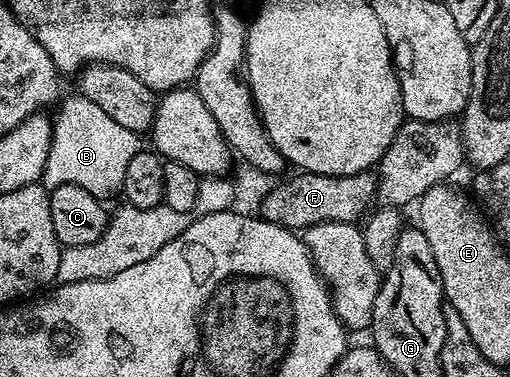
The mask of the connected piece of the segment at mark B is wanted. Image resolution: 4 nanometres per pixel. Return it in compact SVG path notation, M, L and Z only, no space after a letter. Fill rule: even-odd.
M82 94L74 95L67 101L64 99L58 105L59 113L53 116L52 144L49 146L48 161L45 162L41 180L48 189L72 184L81 186L81 190L89 190L89 194L94 196L108 198L122 189L125 169L133 154L141 151L141 136L113 122L113 118L89 102L89 98Z

